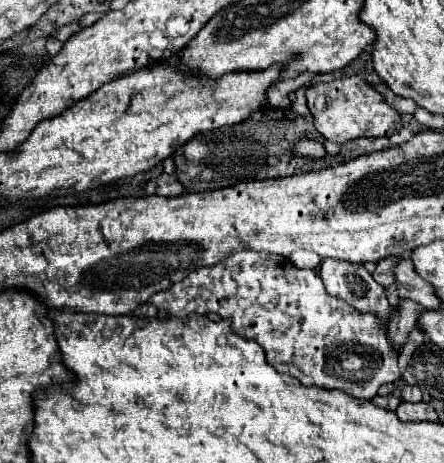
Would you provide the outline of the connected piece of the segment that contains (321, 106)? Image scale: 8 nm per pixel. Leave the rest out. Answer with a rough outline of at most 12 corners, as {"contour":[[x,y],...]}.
{"contour":[[361,77],[305,91],[333,143],[391,137],[401,115]]}

